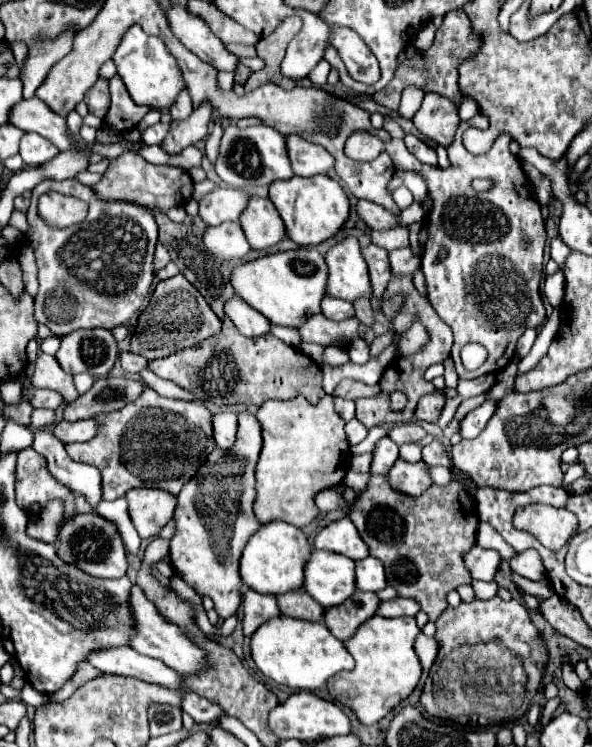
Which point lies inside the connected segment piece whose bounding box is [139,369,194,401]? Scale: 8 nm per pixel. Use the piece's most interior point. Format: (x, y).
(164, 388)

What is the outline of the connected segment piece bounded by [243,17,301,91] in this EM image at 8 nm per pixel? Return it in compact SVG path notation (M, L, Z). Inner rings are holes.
M287 17L269 37L261 39L255 49L257 55L265 61L265 67L261 71L255 71L249 75L249 79L245 81L245 91L253 91L263 83L277 83L283 89L293 89L296 86L295 81L281 77L279 73L279 65L285 57L285 47L287 43L297 35L297 31L301 29L301 19L299 17Z

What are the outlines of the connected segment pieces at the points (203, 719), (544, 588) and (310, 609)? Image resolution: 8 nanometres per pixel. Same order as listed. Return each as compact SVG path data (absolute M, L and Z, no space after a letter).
M187 693L183 697L183 705L181 705L197 723L211 723L215 721L219 715L223 715L223 709L215 703L211 703L205 697L199 697L197 693Z
M511 573L511 581L517 583L517 585L521 585L531 595L541 595L541 597L551 597L553 595L553 589L551 589L551 585L549 585L547 579L531 581L531 579L525 579L525 577L517 575L517 573Z
M297 589L297 593L283 593L281 597L277 597L277 605L283 615L295 619L321 621L323 615L323 607L301 589Z

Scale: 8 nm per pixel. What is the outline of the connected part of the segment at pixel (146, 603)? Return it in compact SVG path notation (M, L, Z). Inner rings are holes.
M133 585L133 593L129 597L129 603L133 605L133 621L137 619L137 633L133 633L133 641L129 641L131 649L135 649L137 653L143 653L143 655L149 655L149 657L155 657L155 659L161 659L165 665L169 665L171 669L179 671L179 673L193 673L197 669L201 669L205 663L207 663L207 657L205 653L195 647L183 633L181 629L177 629L177 625L165 621L155 605L143 595L143 591Z

